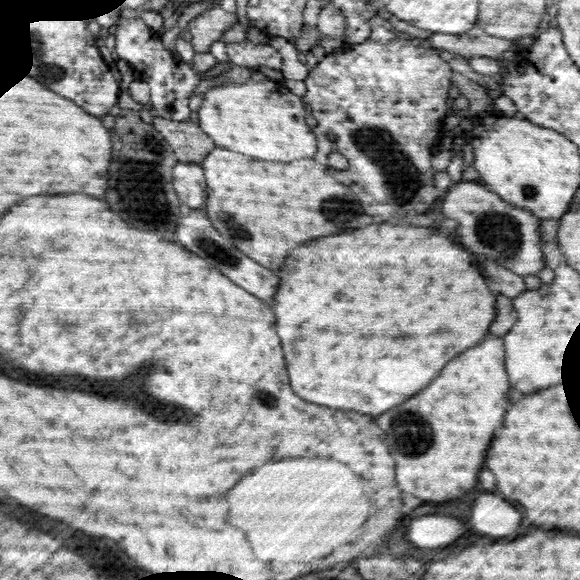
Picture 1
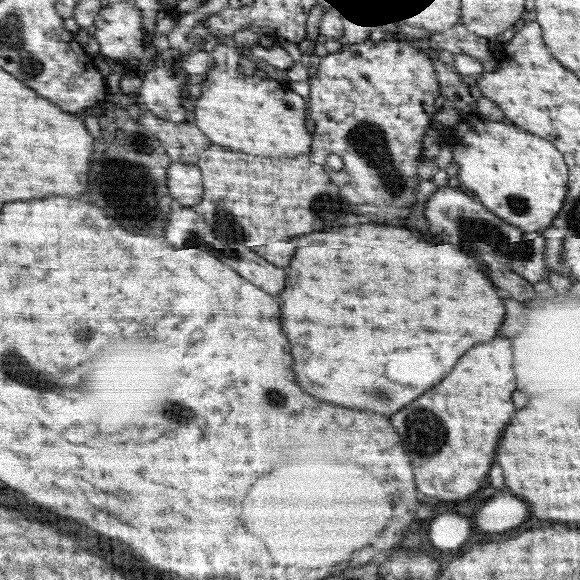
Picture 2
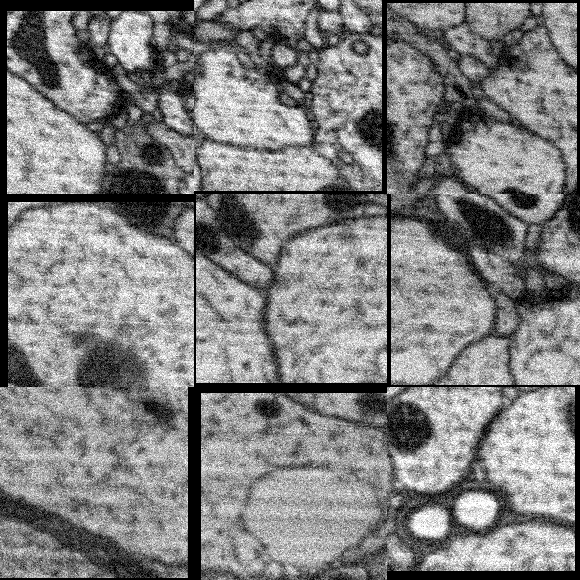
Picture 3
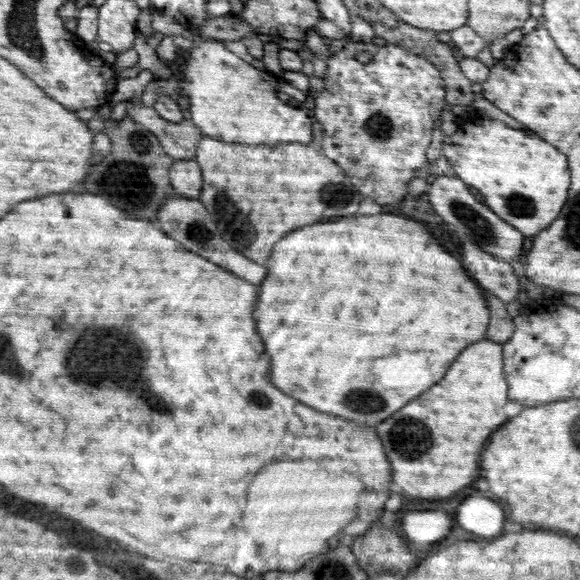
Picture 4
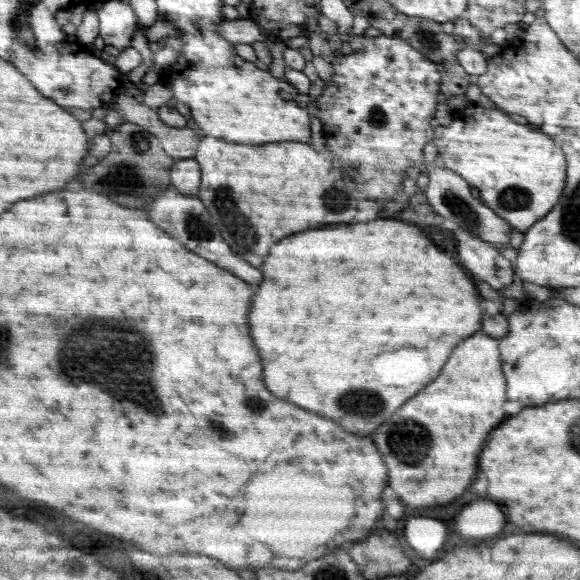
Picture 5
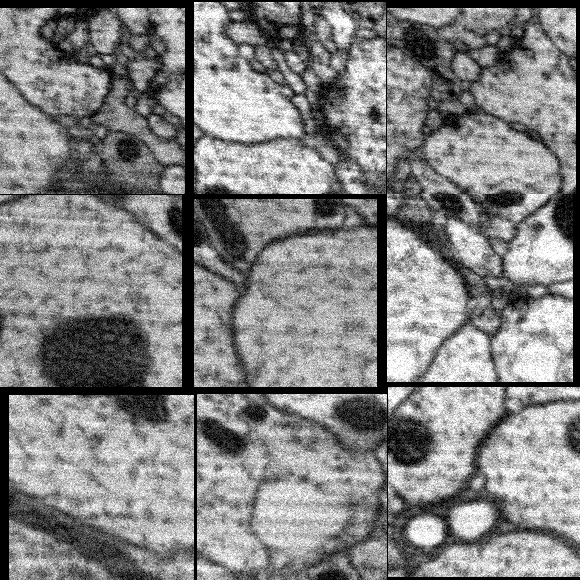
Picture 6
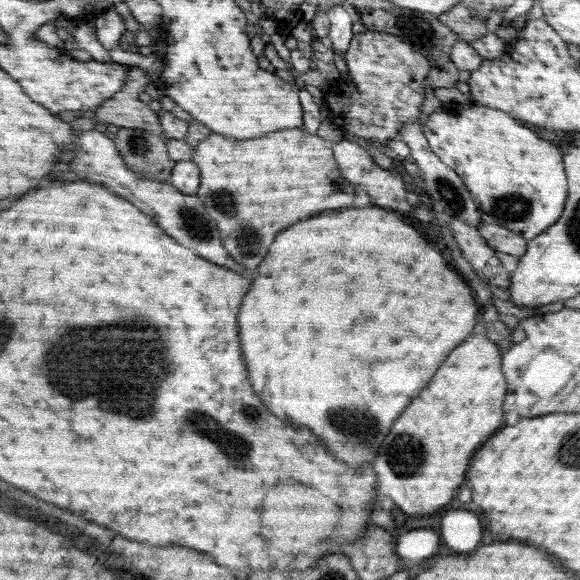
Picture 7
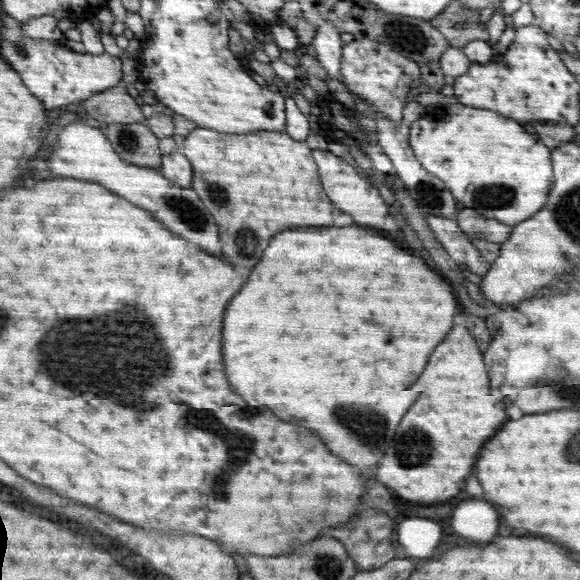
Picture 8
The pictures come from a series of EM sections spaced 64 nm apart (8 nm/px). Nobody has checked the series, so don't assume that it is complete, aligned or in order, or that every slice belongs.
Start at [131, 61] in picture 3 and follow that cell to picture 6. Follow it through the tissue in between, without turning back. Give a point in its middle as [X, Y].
[105, 29]

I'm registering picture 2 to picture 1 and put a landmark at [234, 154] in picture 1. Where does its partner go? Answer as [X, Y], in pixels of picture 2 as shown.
[234, 155]

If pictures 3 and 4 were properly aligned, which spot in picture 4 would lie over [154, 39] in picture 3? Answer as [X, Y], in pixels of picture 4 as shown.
[143, 24]

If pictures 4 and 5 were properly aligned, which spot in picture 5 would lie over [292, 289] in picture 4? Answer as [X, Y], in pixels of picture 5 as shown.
[292, 293]

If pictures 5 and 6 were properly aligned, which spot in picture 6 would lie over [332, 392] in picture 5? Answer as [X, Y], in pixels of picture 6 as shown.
[335, 399]

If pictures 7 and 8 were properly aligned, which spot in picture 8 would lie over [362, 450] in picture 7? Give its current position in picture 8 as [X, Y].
[370, 440]

